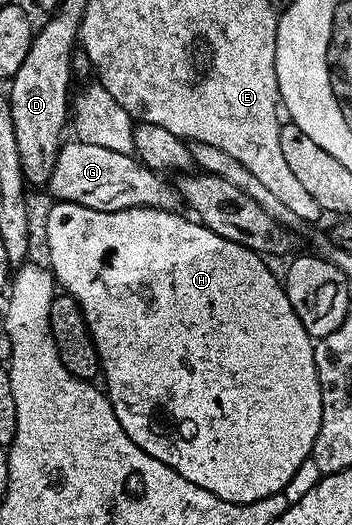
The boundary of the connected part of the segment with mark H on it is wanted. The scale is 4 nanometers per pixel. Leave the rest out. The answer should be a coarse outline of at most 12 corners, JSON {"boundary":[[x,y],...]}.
{"boundary":[[56,202],[49,270],[149,457],[288,490],[315,343],[260,252]]}

